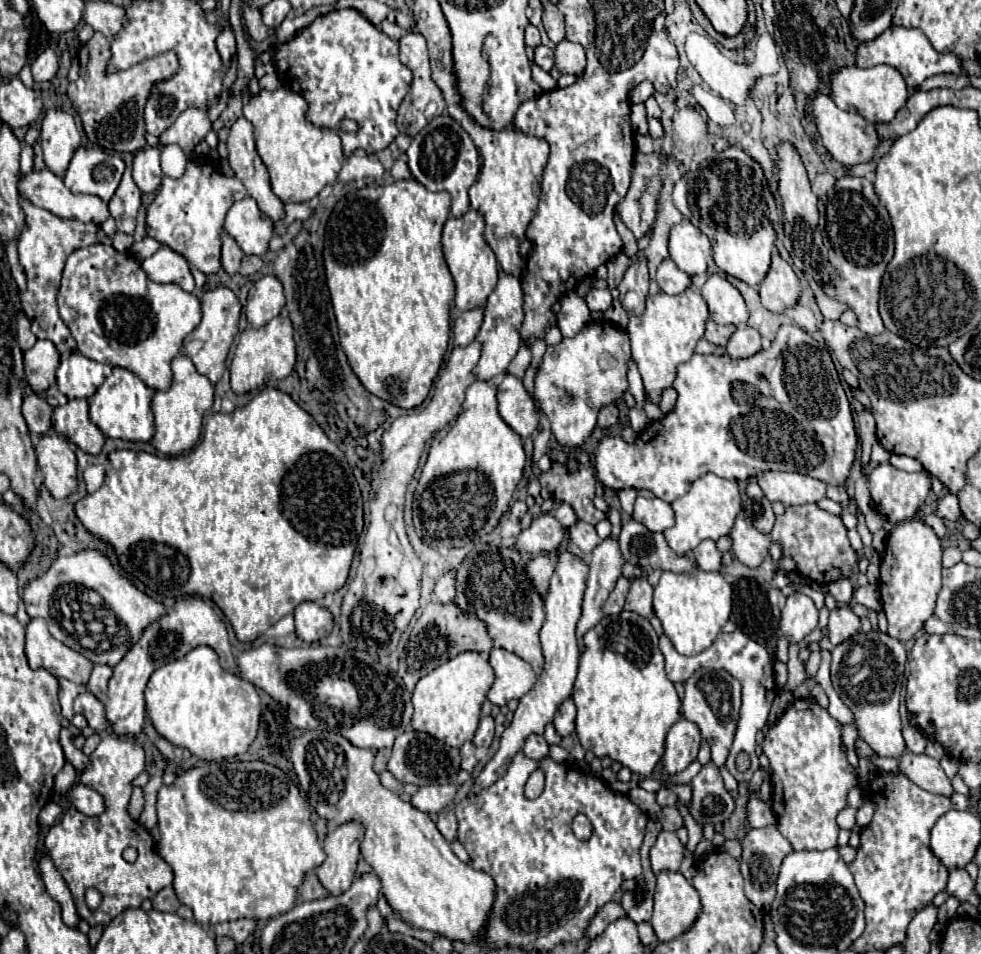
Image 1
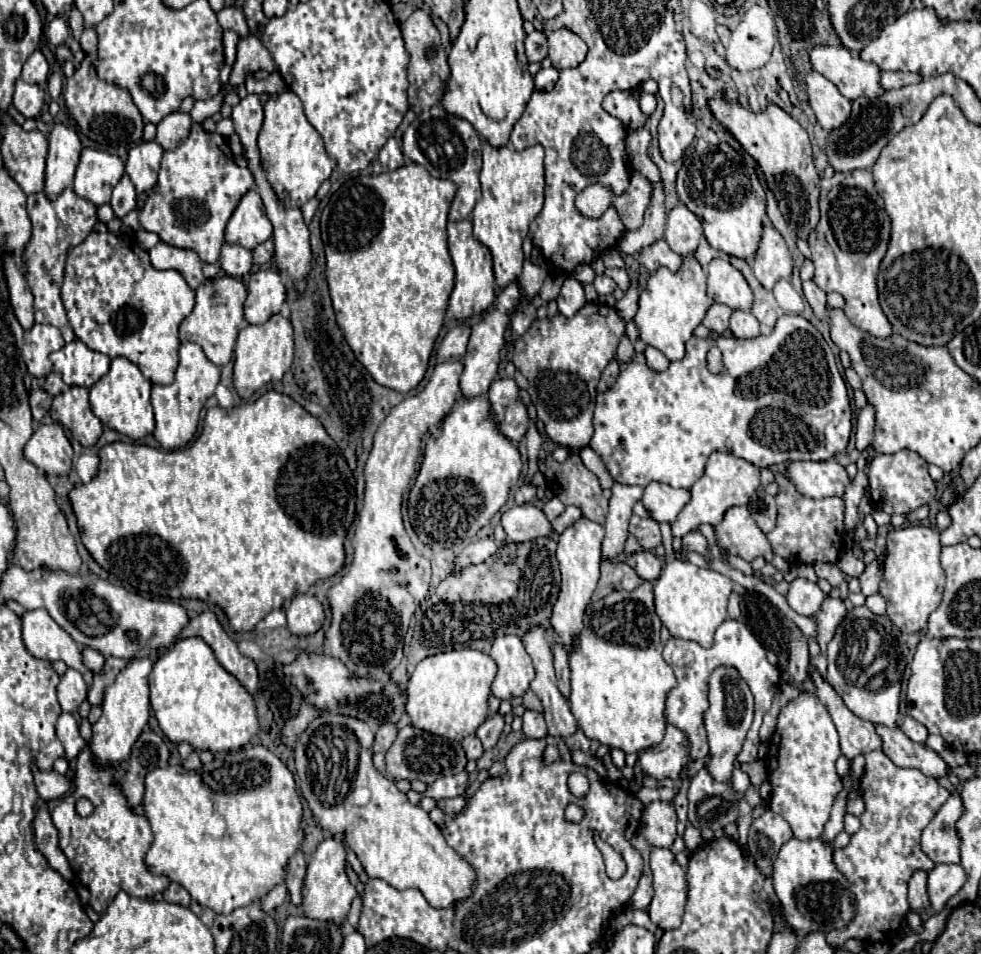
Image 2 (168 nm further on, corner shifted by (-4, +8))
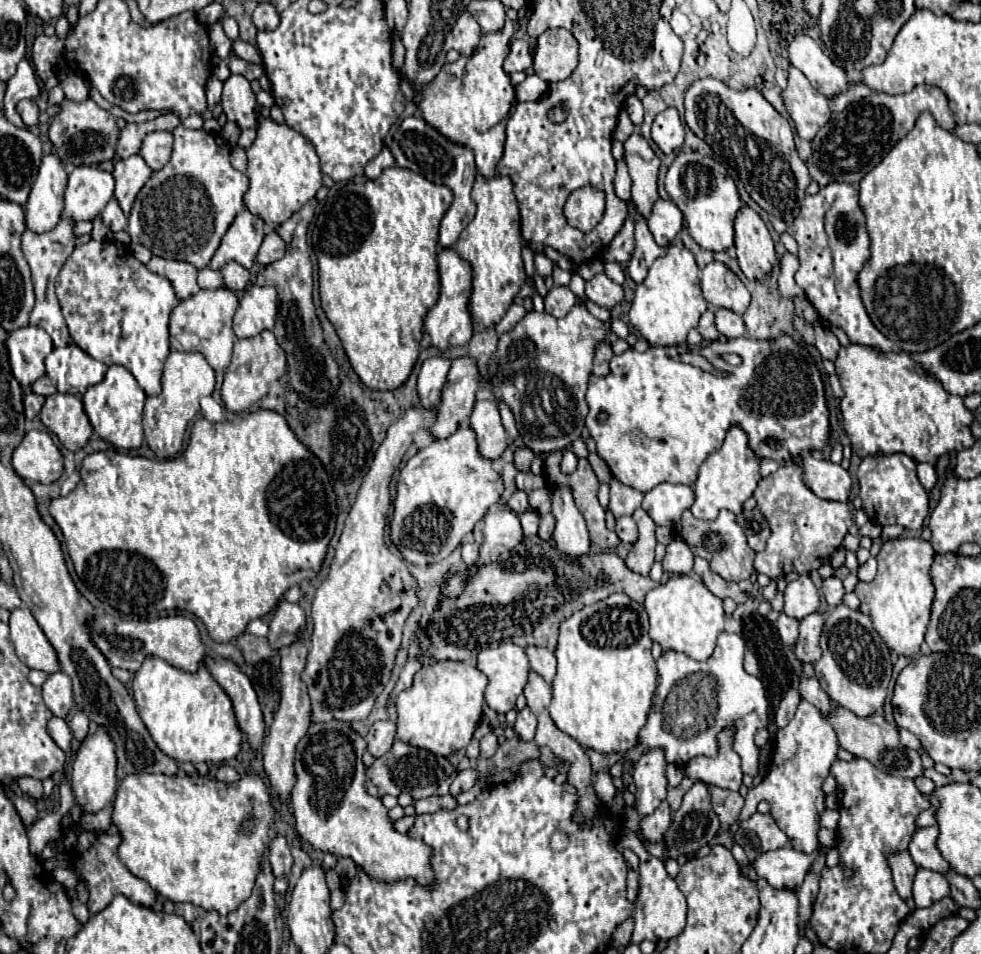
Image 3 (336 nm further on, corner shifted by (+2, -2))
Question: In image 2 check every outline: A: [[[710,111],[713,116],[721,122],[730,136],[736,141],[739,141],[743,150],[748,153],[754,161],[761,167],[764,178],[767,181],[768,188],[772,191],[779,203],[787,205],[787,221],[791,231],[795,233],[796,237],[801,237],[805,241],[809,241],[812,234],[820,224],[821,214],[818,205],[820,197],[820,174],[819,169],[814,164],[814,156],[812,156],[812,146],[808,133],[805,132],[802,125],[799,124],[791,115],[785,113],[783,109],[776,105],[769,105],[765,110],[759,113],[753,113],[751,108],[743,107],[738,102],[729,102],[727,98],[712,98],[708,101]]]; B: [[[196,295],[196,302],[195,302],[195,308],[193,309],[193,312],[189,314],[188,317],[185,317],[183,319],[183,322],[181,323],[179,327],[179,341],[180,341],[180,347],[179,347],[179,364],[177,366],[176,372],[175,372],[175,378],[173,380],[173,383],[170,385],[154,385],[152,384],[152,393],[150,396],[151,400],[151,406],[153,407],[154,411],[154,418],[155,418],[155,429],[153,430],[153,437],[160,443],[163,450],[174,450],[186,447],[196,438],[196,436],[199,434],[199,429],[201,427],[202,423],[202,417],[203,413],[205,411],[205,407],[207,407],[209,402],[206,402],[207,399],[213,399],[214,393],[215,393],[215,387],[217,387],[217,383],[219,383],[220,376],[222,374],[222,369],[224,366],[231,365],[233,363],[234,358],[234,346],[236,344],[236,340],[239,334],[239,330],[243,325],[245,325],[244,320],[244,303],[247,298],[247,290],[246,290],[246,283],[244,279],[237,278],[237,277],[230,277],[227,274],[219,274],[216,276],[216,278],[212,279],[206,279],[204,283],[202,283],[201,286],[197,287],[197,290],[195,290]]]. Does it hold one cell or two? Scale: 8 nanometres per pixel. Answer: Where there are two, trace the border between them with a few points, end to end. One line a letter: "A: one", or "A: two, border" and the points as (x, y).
A: one
B: two, border (181, 343), (184, 341), (196, 342), (204, 355), (221, 370)

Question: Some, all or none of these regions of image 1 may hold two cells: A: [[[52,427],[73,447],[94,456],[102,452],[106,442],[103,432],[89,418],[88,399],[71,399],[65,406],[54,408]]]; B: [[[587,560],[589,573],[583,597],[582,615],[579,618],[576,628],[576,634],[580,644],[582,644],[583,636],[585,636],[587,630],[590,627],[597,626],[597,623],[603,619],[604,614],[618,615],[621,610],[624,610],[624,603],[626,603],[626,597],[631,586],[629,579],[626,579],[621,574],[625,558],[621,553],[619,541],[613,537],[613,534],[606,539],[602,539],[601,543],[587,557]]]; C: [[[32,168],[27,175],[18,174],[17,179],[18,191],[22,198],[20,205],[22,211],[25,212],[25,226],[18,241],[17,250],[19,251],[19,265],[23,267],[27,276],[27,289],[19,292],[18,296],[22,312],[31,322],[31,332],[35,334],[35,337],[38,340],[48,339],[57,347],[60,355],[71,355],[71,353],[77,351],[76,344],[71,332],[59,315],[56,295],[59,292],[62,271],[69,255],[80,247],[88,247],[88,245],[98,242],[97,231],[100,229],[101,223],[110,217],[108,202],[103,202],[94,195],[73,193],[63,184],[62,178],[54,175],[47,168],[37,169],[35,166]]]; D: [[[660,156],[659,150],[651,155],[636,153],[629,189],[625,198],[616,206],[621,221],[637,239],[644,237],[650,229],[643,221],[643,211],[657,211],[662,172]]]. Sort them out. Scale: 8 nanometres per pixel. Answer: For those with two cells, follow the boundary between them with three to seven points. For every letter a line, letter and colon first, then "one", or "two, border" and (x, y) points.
A: one
B: two, border (621, 575), (602, 604), (601, 609), (604, 613)
C: two, border (22, 198), (63, 218), (73, 217), (99, 226)
D: one

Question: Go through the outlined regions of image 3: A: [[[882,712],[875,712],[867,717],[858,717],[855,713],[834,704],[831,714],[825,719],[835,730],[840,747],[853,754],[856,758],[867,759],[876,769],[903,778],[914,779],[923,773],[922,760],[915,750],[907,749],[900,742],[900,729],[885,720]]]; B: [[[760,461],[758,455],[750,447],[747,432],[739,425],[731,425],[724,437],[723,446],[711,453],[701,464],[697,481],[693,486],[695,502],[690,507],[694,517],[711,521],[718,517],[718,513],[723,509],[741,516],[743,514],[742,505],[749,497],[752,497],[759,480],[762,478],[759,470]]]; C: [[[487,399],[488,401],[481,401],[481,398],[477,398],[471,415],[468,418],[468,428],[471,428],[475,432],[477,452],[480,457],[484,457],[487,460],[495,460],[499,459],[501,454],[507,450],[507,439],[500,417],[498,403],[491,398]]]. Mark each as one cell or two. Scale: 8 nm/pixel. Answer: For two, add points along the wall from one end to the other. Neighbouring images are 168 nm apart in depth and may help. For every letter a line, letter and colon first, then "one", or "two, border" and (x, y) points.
A: one
B: one
C: one

